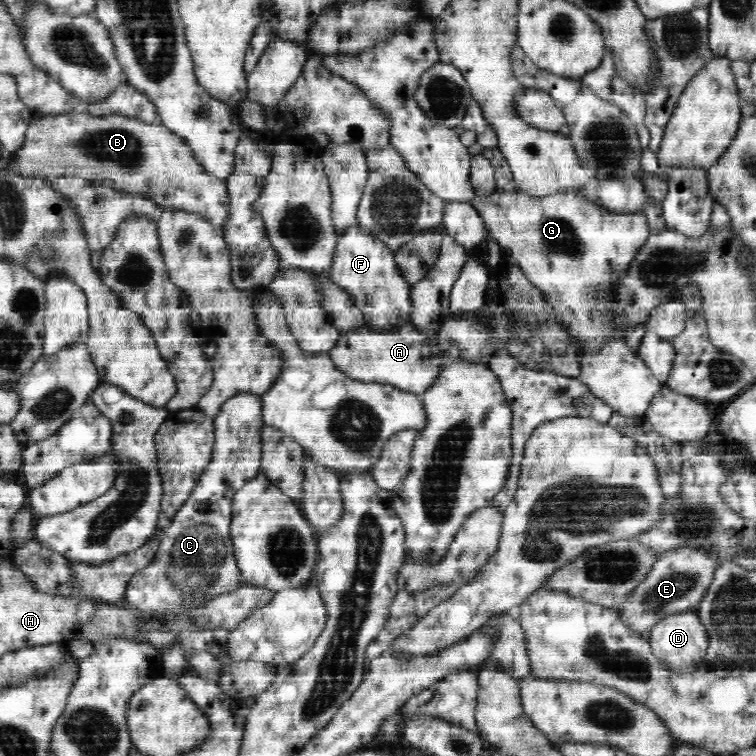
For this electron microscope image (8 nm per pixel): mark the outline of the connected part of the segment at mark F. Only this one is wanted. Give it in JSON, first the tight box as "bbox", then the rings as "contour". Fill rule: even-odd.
{"bbox":[329,226,412,334],"contour":[[[358,226],[346,228],[339,235],[329,273],[336,285],[351,293],[353,302],[364,314],[365,325],[368,327],[374,327],[382,334],[384,331],[396,331],[411,323],[412,284],[405,280],[399,269],[395,250],[388,249],[374,233],[364,231]]]}

